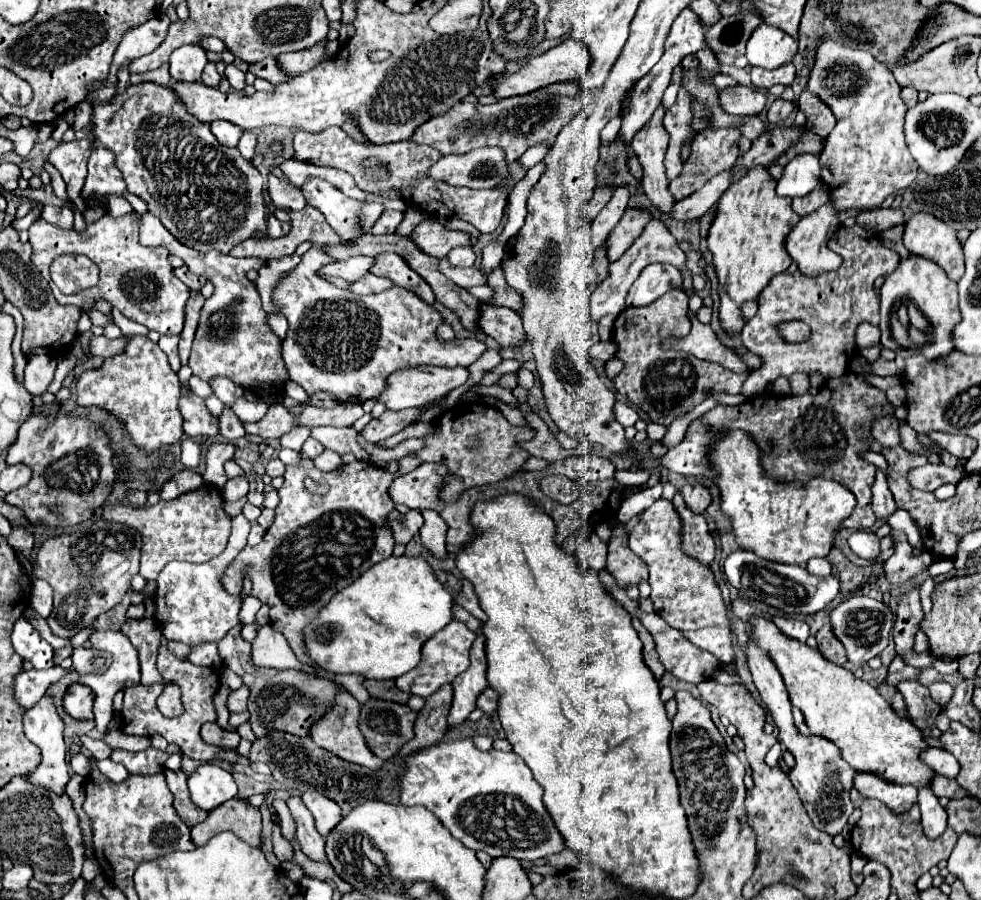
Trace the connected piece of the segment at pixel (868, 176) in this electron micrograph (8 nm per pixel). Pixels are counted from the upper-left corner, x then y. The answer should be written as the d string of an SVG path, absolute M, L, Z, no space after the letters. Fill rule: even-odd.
M828 38L816 48L806 90L810 94L814 90L816 98L828 104L836 116L836 126L828 134L818 158L822 164L822 182L832 186L838 210L880 208L888 196L914 182L918 166L904 142L904 116L908 108L900 96L902 88L886 64L878 62L870 52L848 48ZM848 82L866 84L852 88Z

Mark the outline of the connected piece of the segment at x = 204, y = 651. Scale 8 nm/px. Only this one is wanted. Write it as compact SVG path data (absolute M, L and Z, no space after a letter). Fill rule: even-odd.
M208 642L208 644L204 644L204 646L192 648L192 654L188 656L188 660L190 660L192 664L196 664L196 666L208 666L208 668L214 668L214 670L218 670L218 668L222 666L214 642Z

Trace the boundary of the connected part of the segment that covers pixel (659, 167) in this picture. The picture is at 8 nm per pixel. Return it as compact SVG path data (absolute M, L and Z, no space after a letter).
M658 106L652 118L636 132L632 140L632 148L636 150L640 164L644 168L642 190L650 198L652 206L662 214L670 214L676 200L668 194L670 180L666 178L664 154L668 148L668 132L662 126L662 118L666 114L664 106Z

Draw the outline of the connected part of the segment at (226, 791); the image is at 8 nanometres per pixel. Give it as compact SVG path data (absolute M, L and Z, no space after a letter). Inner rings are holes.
M202 764L198 770L188 778L190 800L210 812L216 806L224 804L226 800L236 796L236 782L230 772L216 764Z

